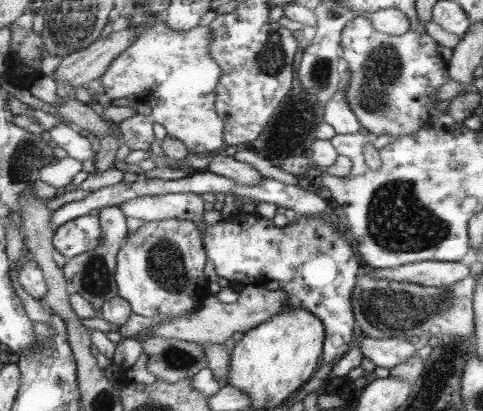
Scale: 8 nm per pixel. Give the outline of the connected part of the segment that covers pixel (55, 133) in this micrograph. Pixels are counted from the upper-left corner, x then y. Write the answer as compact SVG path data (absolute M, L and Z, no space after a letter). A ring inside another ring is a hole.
M63 123L57 124L48 131L52 145L63 148L69 157L82 162L85 166L87 164L91 166L96 154L91 148L92 140L82 136L76 127Z

